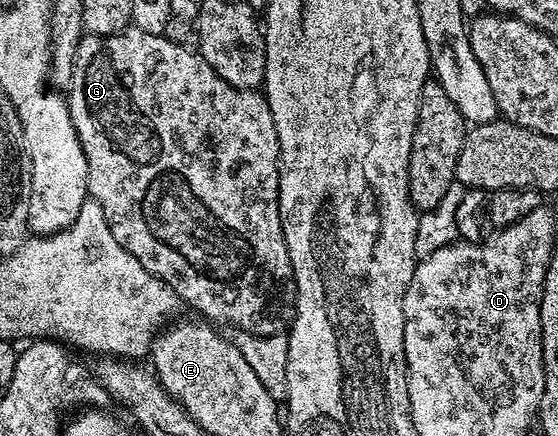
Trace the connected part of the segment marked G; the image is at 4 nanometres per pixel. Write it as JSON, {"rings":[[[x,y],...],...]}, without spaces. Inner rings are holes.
{"rings":[[[127,27],[120,33],[113,33],[111,37],[83,36],[76,51],[68,104],[70,118],[76,127],[76,135],[88,163],[89,196],[100,203],[100,211],[104,211],[104,219],[118,242],[132,256],[140,259],[149,273],[159,277],[174,292],[179,302],[186,304],[187,301],[196,312],[203,313],[198,315],[207,322],[217,323],[219,326],[231,325],[234,331],[251,333],[254,337],[286,333],[294,321],[294,305],[298,301],[298,292],[293,278],[292,259],[288,259],[288,247],[284,243],[284,231],[278,214],[280,139],[276,135],[276,123],[272,119],[272,111],[265,96],[253,89],[237,89],[220,79],[220,75],[212,71],[212,67],[202,58],[197,48],[170,42],[161,33],[145,33]]]}

